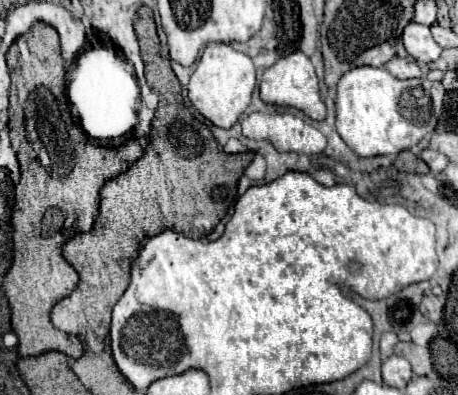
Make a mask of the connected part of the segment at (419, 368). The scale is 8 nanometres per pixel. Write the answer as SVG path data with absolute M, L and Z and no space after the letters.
M398 343L394 347L396 355L402 355L404 359L410 361L412 371L416 375L428 375L432 371L432 357L430 357L430 349L428 347L418 347L414 343Z

